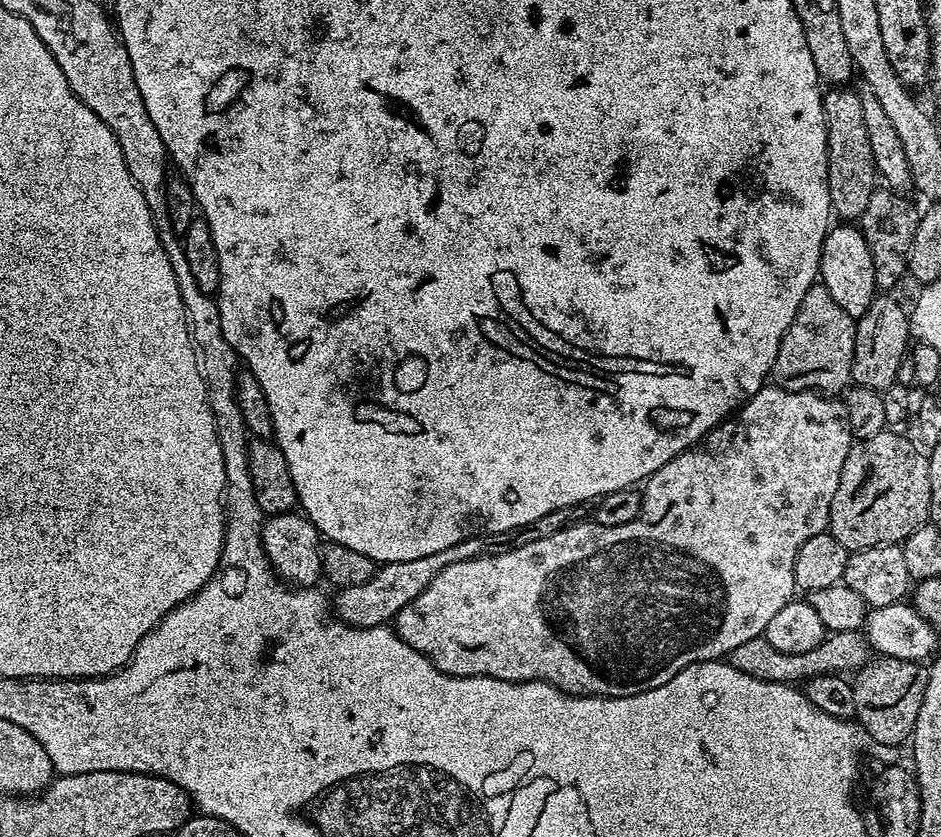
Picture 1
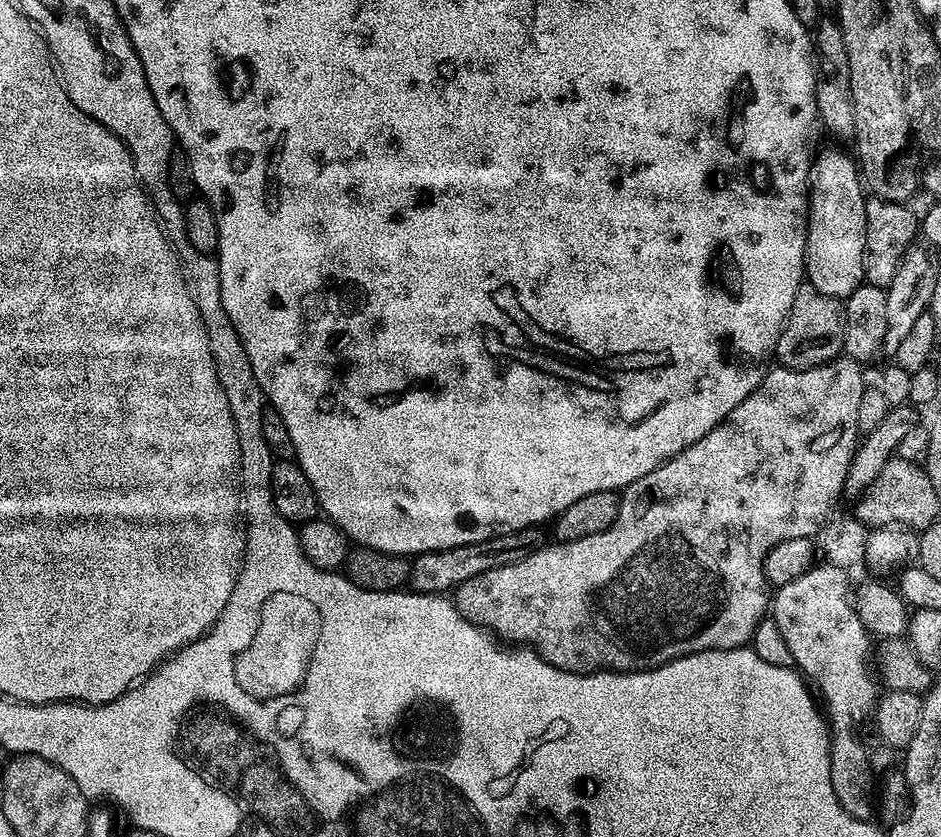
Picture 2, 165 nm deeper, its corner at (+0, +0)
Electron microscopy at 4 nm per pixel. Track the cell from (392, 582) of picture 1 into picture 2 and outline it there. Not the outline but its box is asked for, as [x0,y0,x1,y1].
[408,527,550,596]

